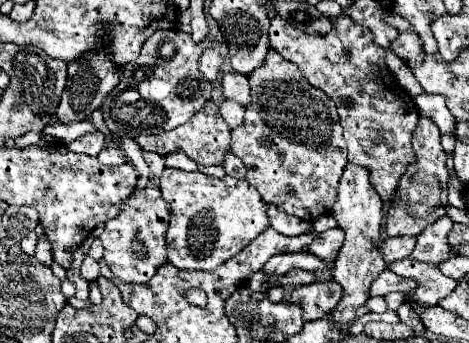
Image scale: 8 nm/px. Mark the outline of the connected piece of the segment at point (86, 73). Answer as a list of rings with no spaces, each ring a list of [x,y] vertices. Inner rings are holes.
[[[95,49],[89,53],[83,53],[81,57],[67,63],[69,65],[69,77],[65,91],[61,95],[61,103],[57,107],[57,117],[61,123],[75,123],[87,119],[107,97],[107,93],[119,83],[121,71],[111,61],[109,49]]]

